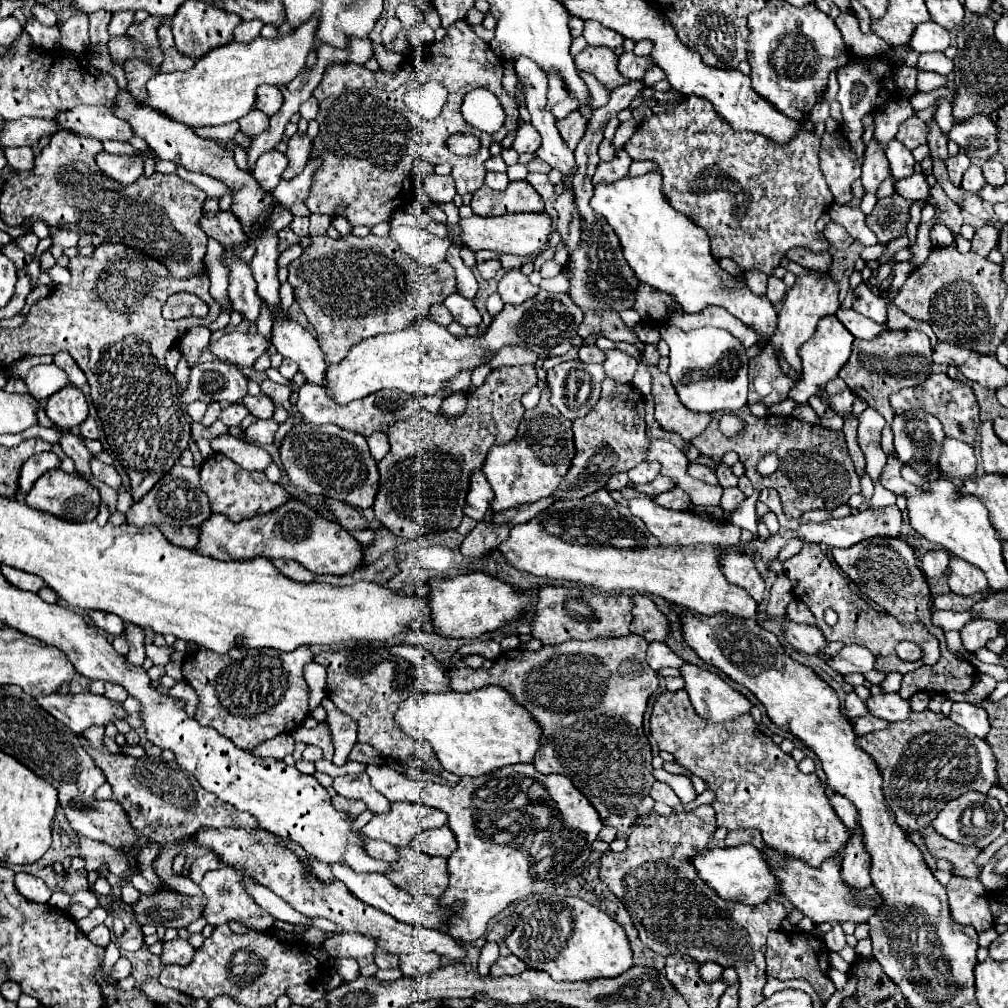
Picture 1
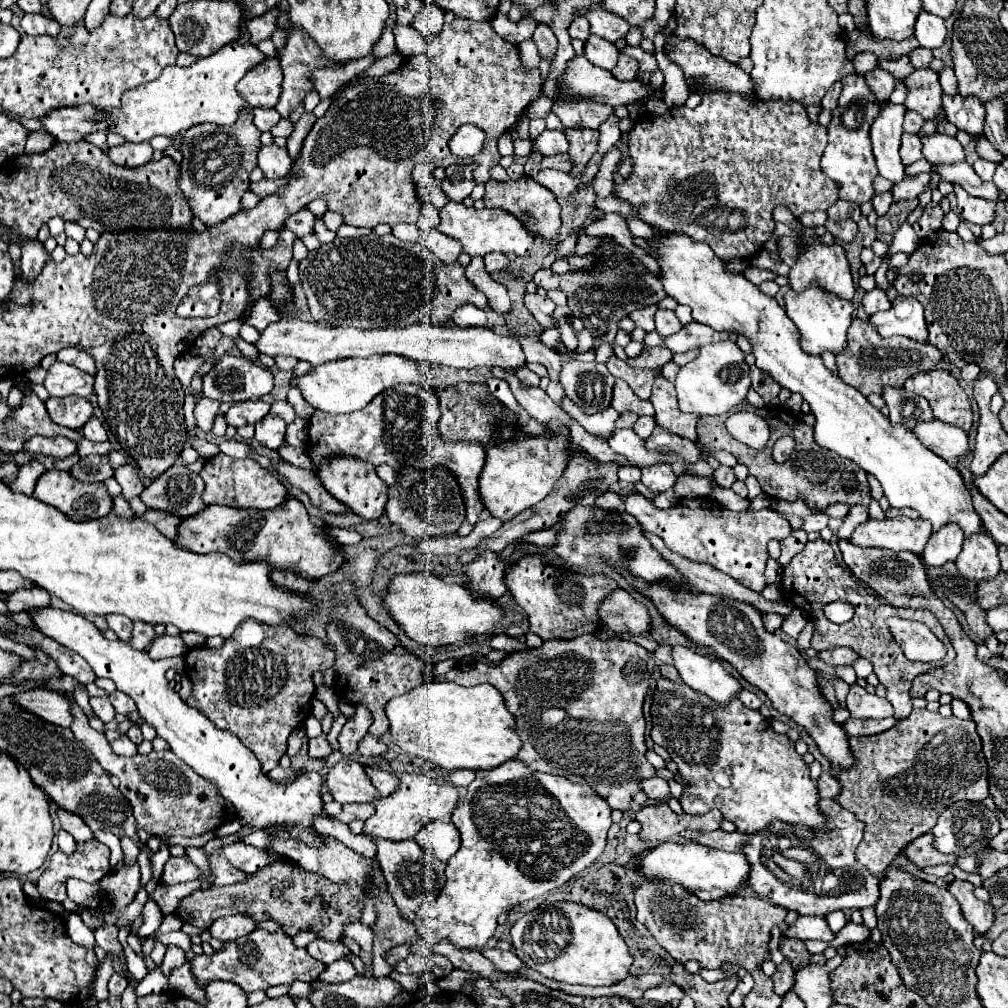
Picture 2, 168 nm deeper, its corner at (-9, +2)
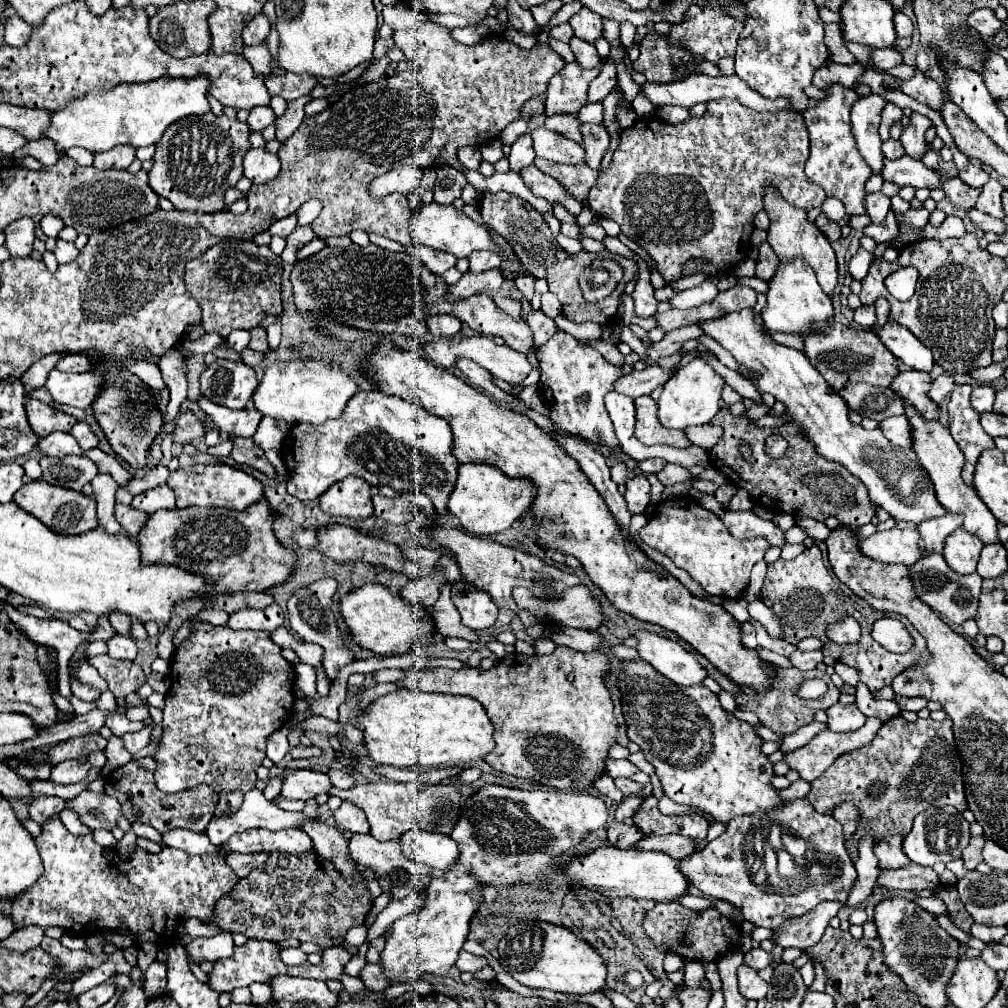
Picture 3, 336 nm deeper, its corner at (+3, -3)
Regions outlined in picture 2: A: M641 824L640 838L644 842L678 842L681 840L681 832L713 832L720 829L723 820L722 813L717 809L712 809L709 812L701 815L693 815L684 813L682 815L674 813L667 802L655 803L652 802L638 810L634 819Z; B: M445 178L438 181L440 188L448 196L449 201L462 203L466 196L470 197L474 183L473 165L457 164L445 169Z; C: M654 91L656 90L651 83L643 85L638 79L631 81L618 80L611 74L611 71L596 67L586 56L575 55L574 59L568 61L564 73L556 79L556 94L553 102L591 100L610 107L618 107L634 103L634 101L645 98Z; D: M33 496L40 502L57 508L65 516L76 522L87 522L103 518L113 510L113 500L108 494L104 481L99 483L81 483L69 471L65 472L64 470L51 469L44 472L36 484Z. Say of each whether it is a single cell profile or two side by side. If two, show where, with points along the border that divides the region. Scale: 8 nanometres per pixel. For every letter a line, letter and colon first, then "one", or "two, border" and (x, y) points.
A: one
B: one
C: one
D: one

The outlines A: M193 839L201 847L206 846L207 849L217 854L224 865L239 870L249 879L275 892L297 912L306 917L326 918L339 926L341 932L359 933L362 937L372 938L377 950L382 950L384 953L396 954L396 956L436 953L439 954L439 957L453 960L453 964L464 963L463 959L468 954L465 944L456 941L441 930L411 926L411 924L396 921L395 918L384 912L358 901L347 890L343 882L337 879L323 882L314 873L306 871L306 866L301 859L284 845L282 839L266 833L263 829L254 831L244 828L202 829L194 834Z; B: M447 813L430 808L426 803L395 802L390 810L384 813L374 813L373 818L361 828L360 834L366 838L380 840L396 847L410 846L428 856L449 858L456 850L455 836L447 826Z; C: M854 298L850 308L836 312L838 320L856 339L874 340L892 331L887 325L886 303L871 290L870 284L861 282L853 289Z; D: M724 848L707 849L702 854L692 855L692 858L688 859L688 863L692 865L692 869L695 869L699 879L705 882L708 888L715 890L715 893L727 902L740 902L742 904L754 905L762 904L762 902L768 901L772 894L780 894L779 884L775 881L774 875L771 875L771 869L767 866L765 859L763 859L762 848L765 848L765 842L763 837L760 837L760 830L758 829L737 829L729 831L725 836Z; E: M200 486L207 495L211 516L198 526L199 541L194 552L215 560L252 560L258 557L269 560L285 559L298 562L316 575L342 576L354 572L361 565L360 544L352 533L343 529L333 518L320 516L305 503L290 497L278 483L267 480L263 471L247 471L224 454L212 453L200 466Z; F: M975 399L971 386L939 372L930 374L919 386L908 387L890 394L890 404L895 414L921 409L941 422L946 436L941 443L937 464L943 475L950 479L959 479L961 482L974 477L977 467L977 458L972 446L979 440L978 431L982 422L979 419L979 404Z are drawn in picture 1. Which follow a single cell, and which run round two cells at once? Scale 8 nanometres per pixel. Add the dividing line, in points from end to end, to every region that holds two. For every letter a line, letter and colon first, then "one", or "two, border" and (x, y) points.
A: one
B: two, border (446, 825), (424, 829), (410, 841), (410, 845)
C: two, border (849, 308), (877, 322), (886, 322)
D: two, border (726, 847), (749, 844), (761, 850)
E: two, border (290, 499), (269, 511), (240, 521), (233, 521), (223, 513), (212, 513)
F: two, border (946, 436), (955, 437), (972, 445)

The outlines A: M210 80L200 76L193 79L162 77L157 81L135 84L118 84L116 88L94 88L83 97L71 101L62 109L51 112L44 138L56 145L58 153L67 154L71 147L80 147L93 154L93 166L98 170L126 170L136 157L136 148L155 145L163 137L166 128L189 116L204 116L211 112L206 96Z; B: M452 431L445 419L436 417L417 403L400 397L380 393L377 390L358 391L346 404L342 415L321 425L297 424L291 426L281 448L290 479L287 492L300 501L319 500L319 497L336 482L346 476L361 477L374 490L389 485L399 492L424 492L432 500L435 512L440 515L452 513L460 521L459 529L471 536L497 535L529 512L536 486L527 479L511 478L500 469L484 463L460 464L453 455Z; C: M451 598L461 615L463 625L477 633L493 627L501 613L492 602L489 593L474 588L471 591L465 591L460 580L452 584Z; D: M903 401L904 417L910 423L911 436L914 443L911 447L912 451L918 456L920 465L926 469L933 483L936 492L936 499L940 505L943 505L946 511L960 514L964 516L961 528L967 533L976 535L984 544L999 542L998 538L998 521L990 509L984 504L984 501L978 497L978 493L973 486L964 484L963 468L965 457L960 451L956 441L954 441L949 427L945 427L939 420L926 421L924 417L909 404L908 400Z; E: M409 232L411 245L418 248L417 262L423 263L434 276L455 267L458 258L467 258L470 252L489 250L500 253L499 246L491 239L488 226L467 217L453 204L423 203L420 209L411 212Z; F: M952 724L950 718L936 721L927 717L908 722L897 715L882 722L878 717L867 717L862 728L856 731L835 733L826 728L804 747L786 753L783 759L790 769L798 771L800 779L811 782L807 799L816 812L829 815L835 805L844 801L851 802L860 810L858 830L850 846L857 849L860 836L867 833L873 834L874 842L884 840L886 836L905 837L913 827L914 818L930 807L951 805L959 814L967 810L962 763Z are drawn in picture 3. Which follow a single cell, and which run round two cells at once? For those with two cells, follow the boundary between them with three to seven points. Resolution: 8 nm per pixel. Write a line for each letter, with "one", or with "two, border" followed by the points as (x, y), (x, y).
A: two, border (135, 148), (130, 144), (119, 143), (108, 150), (93, 154)
B: two, border (461, 464), (457, 467), (457, 476), (447, 499), (446, 509), (448, 512)
C: one
D: one
E: two, border (418, 248), (429, 246), (435, 250), (451, 252), (457, 258)
F: two, border (883, 722), (875, 735), (866, 744), (838, 756), (811, 782)

